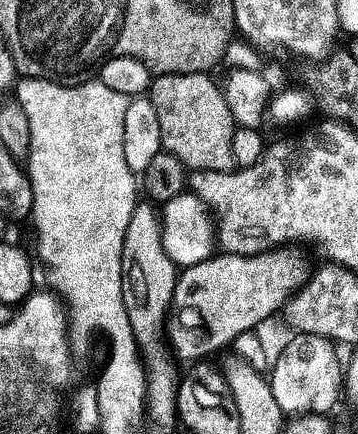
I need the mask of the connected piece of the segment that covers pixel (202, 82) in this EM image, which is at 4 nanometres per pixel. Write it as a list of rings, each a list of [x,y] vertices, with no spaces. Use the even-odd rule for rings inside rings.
[[[209,74],[160,76],[153,80],[148,98],[156,109],[160,123],[164,151],[176,157],[191,172],[196,171],[233,171],[236,164],[233,155],[233,142],[236,124],[233,113],[226,103],[223,90],[210,80]]]

